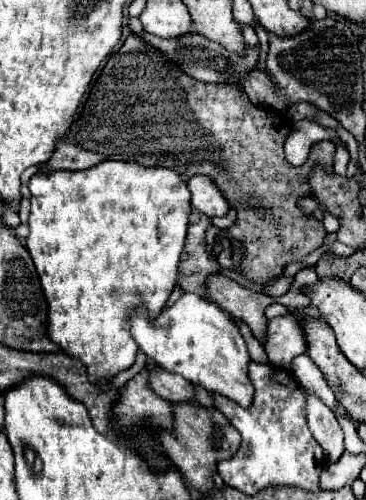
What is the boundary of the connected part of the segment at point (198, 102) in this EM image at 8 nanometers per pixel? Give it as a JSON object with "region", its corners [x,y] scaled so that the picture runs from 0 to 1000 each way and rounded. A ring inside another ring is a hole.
{"region":[[[352,68],[336,92],[292,120],[276,152],[249,176],[249,188],[199,244],[183,276],[156,288],[139,320],[123,328],[134,340],[238,340],[287,320],[374,324],[385,332],[451,332],[500,348],[495,356],[522,356],[527,348],[560,348],[593,356],[593,372],[620,396],[626,412],[648,424],[642,448],[615,464],[626,476],[669,488],[669,516],[658,524],[658,548],[697,568],[730,568],[757,560],[779,528],[795,520],[828,520],[861,496],[888,484],[888,456],[861,428],[833,428],[817,416],[817,396],[855,396],[850,372],[839,364],[861,332],[883,332],[893,348],[910,348],[915,288],[883,280],[850,292],[850,316],[822,336],[790,332],[773,312],[773,288],[795,264],[795,240],[746,216],[664,204],[658,172],[620,168],[560,168],[511,152],[478,124],[462,124],[451,108],[434,108],[413,88],[396,88],[385,72]]]}

